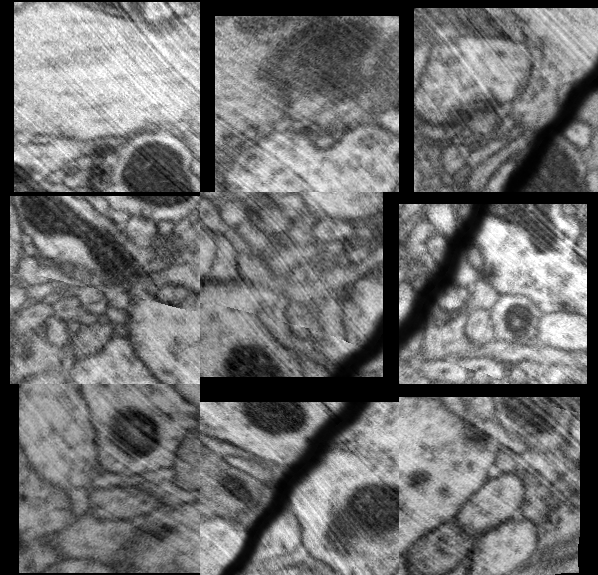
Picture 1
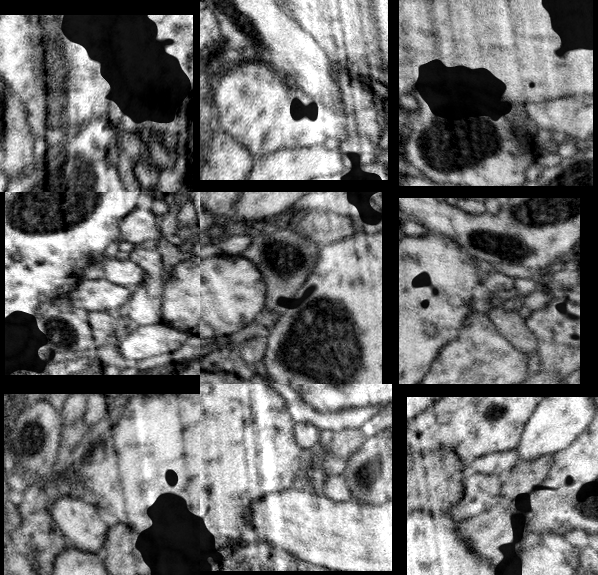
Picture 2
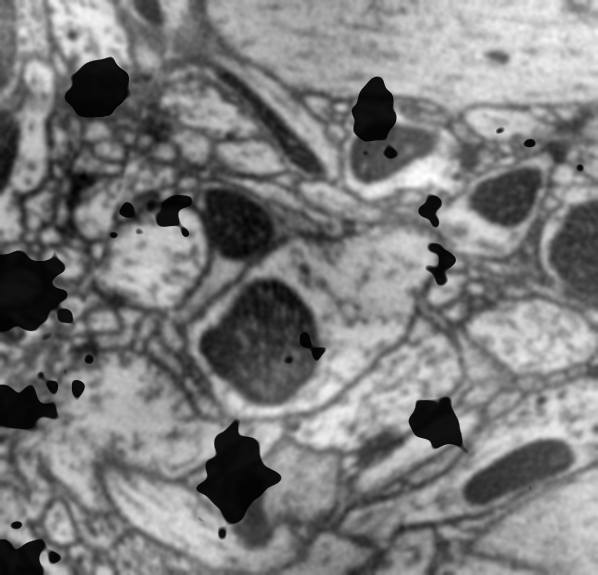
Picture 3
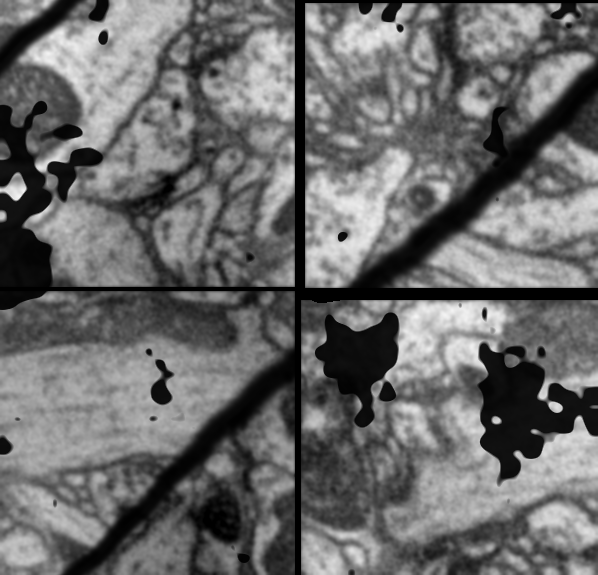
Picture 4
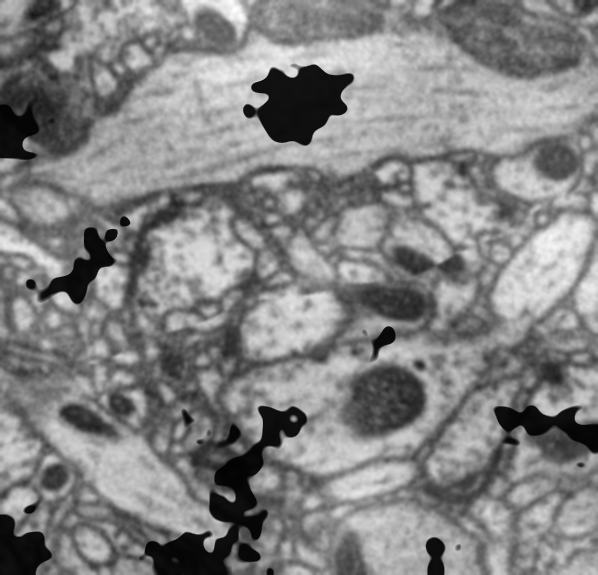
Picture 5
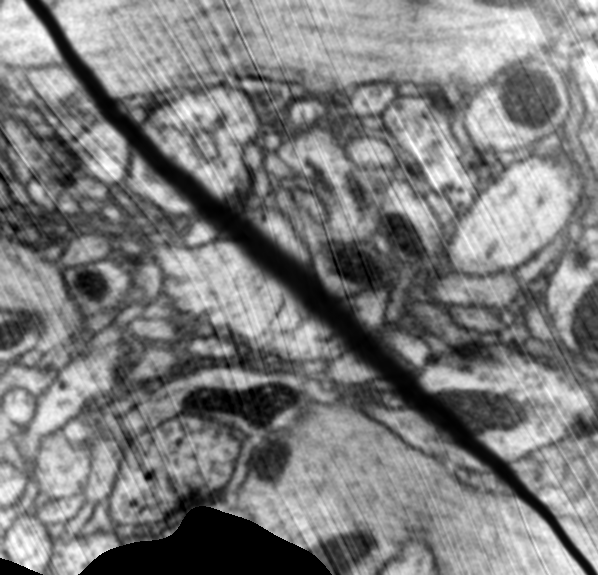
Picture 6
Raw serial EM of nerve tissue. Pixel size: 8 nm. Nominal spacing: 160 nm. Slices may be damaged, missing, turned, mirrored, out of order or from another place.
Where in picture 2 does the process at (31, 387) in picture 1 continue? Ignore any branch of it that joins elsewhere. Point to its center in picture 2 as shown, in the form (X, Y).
(566, 409)

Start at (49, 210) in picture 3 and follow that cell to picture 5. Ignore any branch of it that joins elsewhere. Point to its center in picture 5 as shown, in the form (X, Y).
(110, 285)

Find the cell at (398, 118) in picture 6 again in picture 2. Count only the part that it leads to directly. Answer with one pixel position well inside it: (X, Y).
(457, 140)

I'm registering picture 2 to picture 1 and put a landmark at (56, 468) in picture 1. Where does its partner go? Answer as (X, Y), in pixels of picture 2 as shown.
(570, 430)

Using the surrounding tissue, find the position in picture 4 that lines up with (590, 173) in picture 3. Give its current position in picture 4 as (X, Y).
(289, 458)

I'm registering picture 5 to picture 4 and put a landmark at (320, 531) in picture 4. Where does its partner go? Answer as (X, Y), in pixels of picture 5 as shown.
(47, 163)

